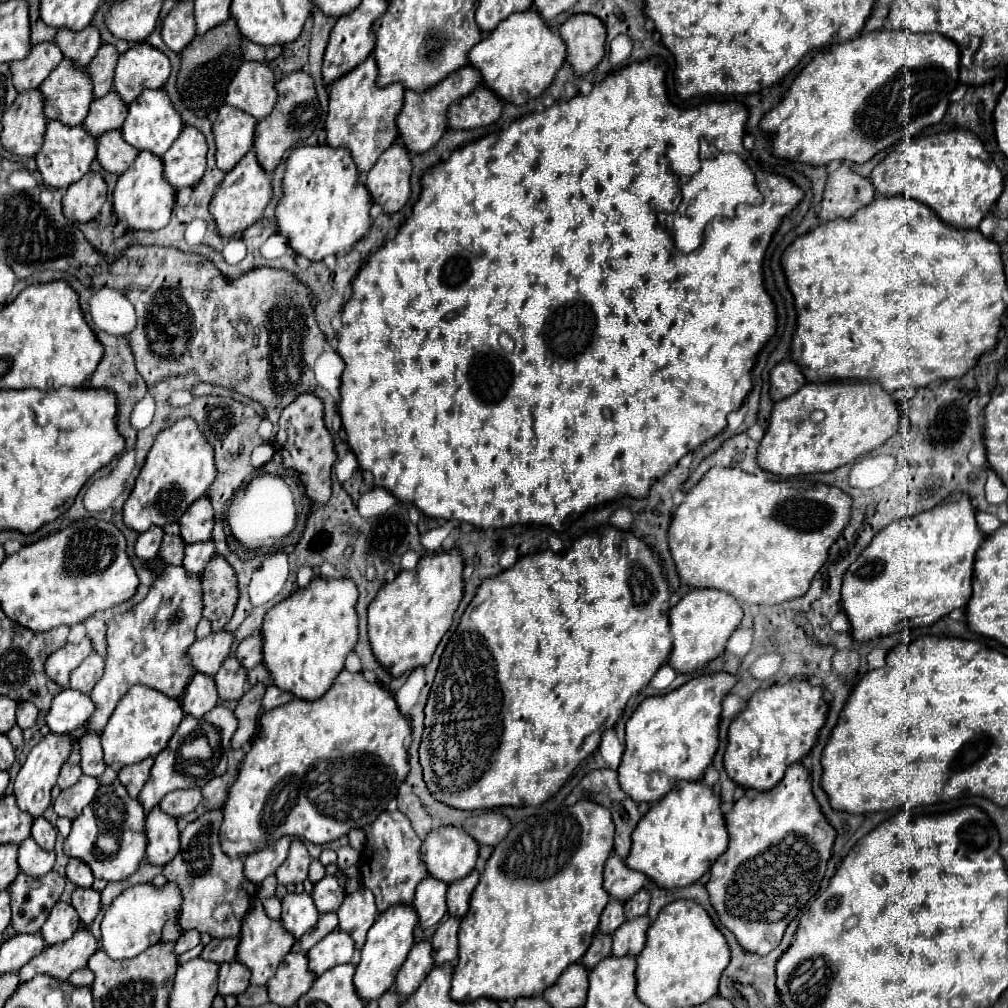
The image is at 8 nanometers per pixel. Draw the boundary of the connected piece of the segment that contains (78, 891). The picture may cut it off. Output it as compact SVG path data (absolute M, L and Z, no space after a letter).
M75 888L71 896L71 904L77 910L83 924L91 924L101 910L99 892L95 892L93 888Z

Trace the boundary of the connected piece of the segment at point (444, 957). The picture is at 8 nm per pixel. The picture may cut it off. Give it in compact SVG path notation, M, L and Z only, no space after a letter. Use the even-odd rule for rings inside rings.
M447 918L439 924L435 936L431 938L435 966L453 964L457 960L457 930L459 918Z

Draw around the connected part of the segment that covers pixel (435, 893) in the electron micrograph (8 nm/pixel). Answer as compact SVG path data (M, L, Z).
M427 876L423 882L419 882L413 908L419 916L419 924L423 930L439 924L445 918L447 914L445 894L447 894L447 884L443 884L441 880Z

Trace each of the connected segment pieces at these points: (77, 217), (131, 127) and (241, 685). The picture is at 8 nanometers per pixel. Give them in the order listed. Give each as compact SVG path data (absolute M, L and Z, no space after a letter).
M87 172L79 182L71 184L63 196L63 214L71 222L91 222L101 214L107 200L107 184L101 174Z
M161 88L161 90L143 90L141 96L135 102L131 102L121 132L125 142L131 144L133 148L147 150L155 156L163 156L171 148L171 144L177 140L181 128L183 128L183 120L179 112L171 106L167 92Z
M227 658L213 678L221 700L239 700L247 690L247 672L235 658Z

